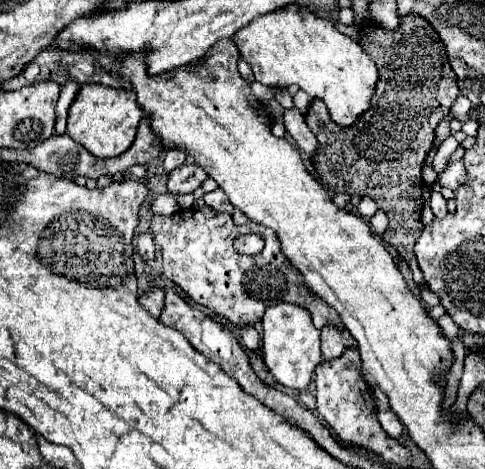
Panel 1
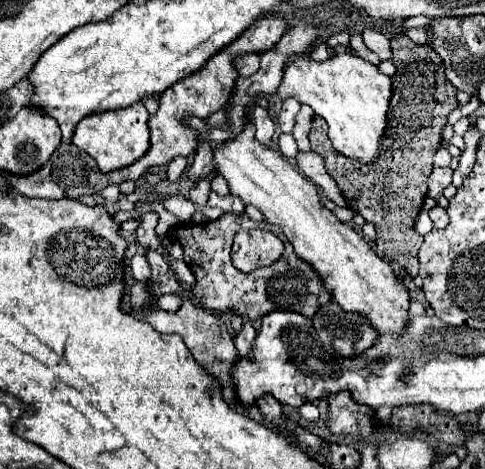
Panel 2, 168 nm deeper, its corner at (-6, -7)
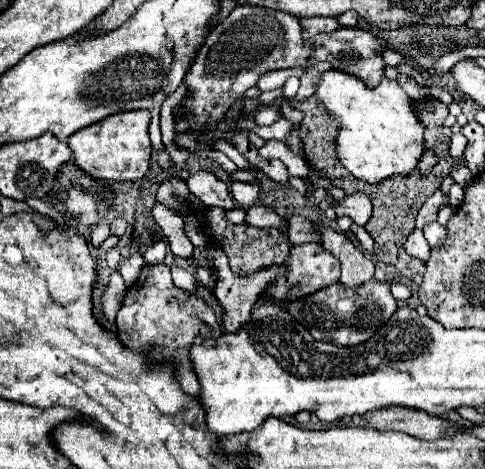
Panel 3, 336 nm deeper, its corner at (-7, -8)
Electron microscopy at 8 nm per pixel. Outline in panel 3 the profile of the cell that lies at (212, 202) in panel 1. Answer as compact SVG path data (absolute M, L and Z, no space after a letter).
M205 170L195 172L193 176L187 178L187 186L189 192L195 194L205 206L219 206L223 210L235 208L229 186L213 172L205 172Z

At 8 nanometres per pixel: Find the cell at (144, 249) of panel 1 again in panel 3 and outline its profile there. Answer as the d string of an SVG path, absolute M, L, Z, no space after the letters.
M167 264L143 266L137 282L129 288L115 322L117 336L125 346L147 352L157 362L175 362L175 374L179 376L183 390L191 396L199 394L199 380L195 376L195 370L191 370L191 358L185 354L185 348L191 348L195 336L219 338L223 332L213 308L205 304L205 300L173 284L171 268Z

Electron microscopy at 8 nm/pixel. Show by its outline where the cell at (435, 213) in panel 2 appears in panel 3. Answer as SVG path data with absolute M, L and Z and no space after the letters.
M429 222L429 224L425 224L423 232L425 232L425 238L427 238L427 242L429 242L431 246L441 246L443 240L445 240L445 234L447 234L445 226L441 226L439 222Z

